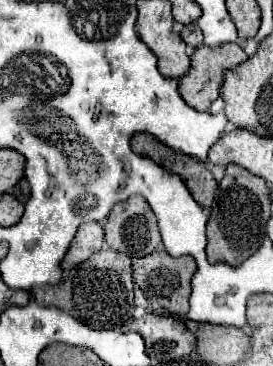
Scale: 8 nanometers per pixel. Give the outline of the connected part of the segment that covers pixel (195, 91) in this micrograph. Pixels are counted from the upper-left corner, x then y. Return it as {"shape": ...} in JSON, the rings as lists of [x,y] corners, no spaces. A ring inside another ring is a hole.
{"shape":[[[227,42],[215,48],[199,46],[191,56],[187,74],[179,80],[179,94],[199,112],[207,112],[211,102],[219,96],[219,84],[225,68],[235,68],[245,62],[247,54],[239,44]]]}

